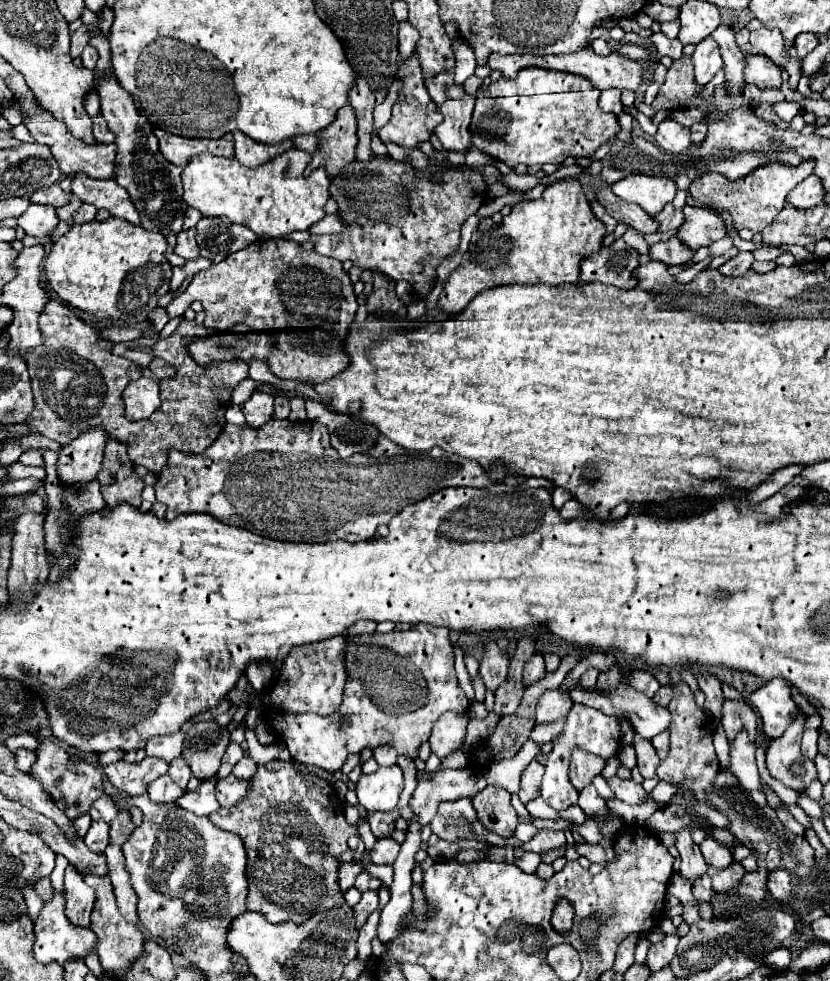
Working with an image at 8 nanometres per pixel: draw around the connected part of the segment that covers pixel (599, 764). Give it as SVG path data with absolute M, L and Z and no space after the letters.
M578 748L572 754L570 780L578 790L582 790L584 786L588 786L594 780L594 776L602 774L604 766L606 766L606 760L602 760L598 756L592 756L592 754L588 754L588 752Z

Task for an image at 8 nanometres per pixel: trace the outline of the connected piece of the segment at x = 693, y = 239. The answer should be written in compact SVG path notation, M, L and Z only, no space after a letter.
M684 206L684 214L686 222L678 230L678 238L692 250L710 246L712 242L726 236L726 224L716 210Z

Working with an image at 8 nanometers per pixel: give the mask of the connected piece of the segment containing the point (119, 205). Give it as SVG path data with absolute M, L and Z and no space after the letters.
M74 174L72 178L72 194L82 202L94 204L96 208L106 208L112 216L124 218L130 224L140 224L138 212L128 196L128 190L118 186L114 180L96 180L86 178L84 174Z

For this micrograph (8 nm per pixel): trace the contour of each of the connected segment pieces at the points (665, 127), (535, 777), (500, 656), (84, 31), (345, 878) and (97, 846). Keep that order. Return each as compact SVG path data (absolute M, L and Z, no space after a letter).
M666 118L658 126L656 142L662 150L666 150L670 154L680 154L690 146L690 128L678 124L672 118Z
M532 760L530 766L524 770L522 782L520 782L520 800L526 804L528 800L534 800L540 796L540 784L542 784L542 776L544 776L544 766L538 760Z
M488 642L486 654L480 662L480 676L482 676L482 680L490 692L496 692L496 688L506 680L508 664L510 664L508 656L498 650L496 642Z
M82 24L74 34L72 34L72 48L70 48L70 56L72 58L80 58L82 56L82 50L86 48L90 40L90 34L88 34L88 28Z
M348 862L348 864L342 864L340 866L340 888L342 890L348 890L350 886L354 886L354 880L356 876L362 872L362 864L354 864L354 862Z
M92 820L92 826L90 826L88 834L84 836L84 844L86 844L90 850L102 854L102 852L106 850L106 846L108 846L108 830L110 830L110 826L108 826L106 822L102 822L102 820Z

